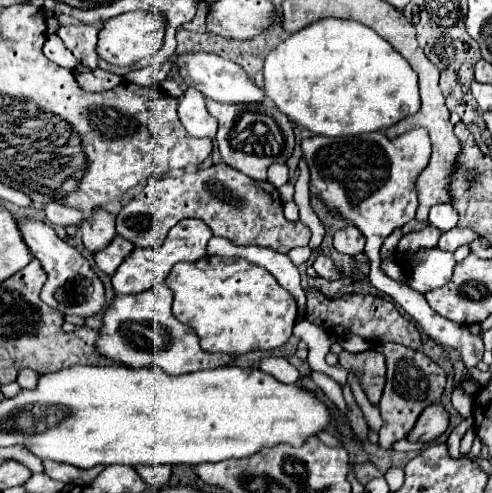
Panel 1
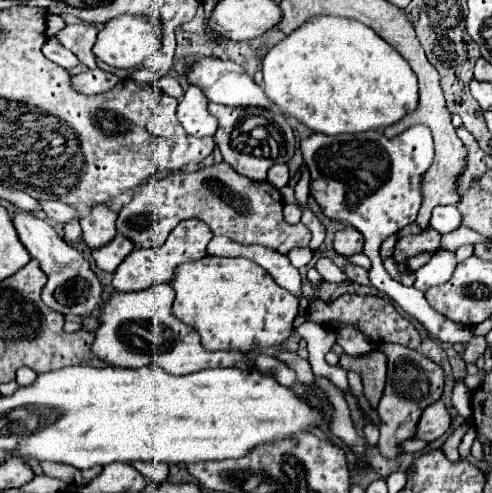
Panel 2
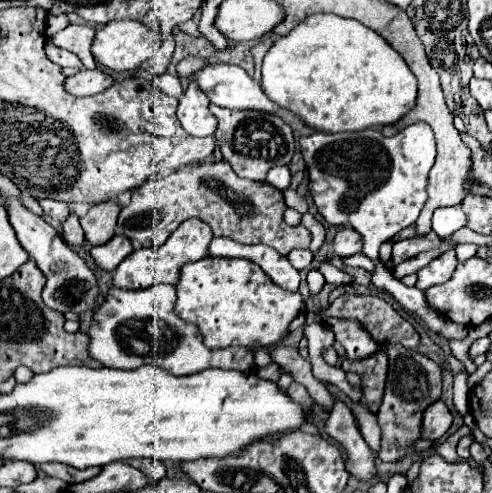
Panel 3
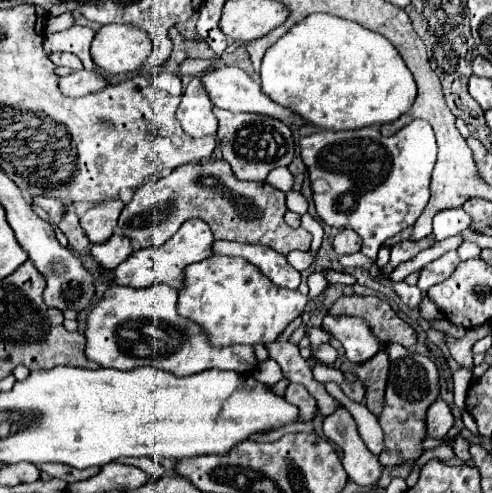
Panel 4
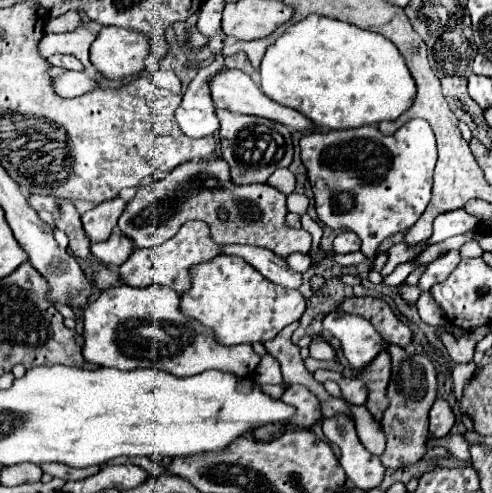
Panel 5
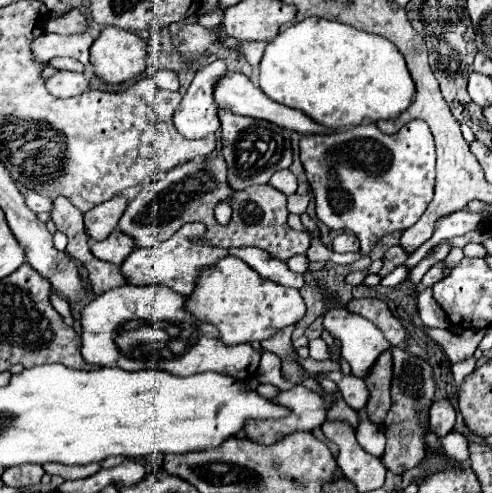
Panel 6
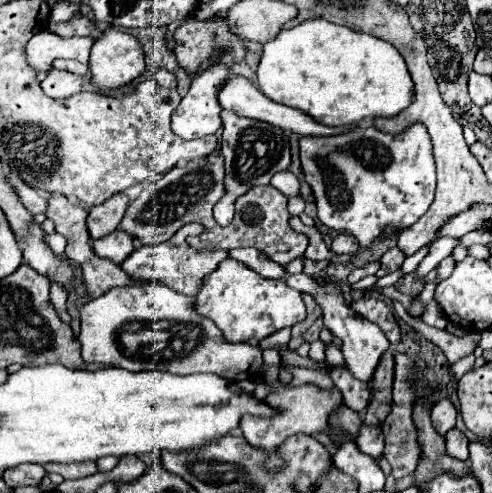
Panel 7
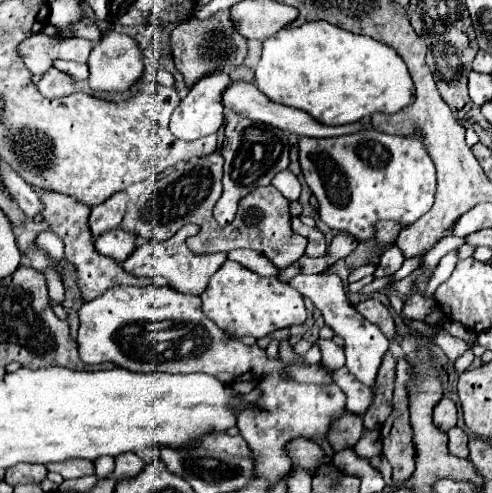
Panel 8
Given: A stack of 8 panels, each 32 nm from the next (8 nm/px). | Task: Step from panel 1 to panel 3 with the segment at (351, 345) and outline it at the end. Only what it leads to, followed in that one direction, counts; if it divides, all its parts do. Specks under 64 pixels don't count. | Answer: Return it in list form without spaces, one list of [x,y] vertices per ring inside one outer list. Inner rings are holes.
[[[328,320],[326,324],[336,334],[336,340],[344,346],[348,358],[360,360],[378,350],[378,344],[354,320]]]

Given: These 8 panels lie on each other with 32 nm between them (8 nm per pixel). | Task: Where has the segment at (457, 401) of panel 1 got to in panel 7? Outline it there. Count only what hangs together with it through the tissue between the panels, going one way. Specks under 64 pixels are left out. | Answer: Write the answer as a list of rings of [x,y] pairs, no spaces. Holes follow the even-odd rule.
[[[466,356],[466,358],[462,358],[462,360],[458,360],[454,366],[452,366],[452,372],[454,372],[454,378],[456,380],[460,380],[466,372],[470,372],[472,368],[474,368],[474,356]]]

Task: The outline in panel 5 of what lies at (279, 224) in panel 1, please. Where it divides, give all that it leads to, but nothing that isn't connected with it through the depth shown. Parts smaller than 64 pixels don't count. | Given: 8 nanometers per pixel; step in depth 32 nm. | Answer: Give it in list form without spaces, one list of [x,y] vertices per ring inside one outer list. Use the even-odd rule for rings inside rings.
[[[210,158],[210,160],[186,162],[178,168],[174,168],[166,178],[140,186],[136,196],[132,198],[132,202],[126,204],[126,208],[118,220],[118,228],[124,232],[124,236],[132,238],[138,244],[138,248],[152,248],[152,246],[160,246],[166,240],[170,240],[184,222],[204,220],[210,226],[210,234],[216,244],[252,244],[252,246],[268,248],[268,250],[276,252],[278,256],[286,258],[292,252],[308,252],[310,244],[312,244],[310,232],[306,232],[304,228],[294,230],[284,222],[286,212],[288,212],[286,194],[282,194],[280,190],[276,190],[268,184],[236,184],[230,178],[228,162],[222,158],[216,158],[216,160]],[[220,208],[224,208],[228,214],[224,220],[218,216]]]

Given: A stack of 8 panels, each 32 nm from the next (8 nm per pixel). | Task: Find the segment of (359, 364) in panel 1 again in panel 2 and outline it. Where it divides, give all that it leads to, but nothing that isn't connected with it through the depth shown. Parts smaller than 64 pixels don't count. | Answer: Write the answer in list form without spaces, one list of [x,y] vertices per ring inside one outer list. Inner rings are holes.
[[[372,350],[362,356],[340,356],[340,366],[344,370],[354,370],[360,374],[364,384],[364,396],[368,398],[370,406],[376,408],[380,402],[380,396],[384,392],[384,380],[386,380],[386,356],[380,350]]]

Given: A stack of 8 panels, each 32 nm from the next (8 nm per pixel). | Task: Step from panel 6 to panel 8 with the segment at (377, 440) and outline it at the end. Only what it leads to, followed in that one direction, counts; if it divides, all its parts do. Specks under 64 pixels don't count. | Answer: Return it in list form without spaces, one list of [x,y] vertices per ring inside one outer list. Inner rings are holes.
[[[364,428],[362,438],[360,438],[358,444],[354,446],[354,450],[356,450],[358,456],[364,456],[364,458],[380,456],[380,454],[382,454],[382,438],[380,438],[380,432],[378,432],[378,430],[368,430],[368,428]]]

